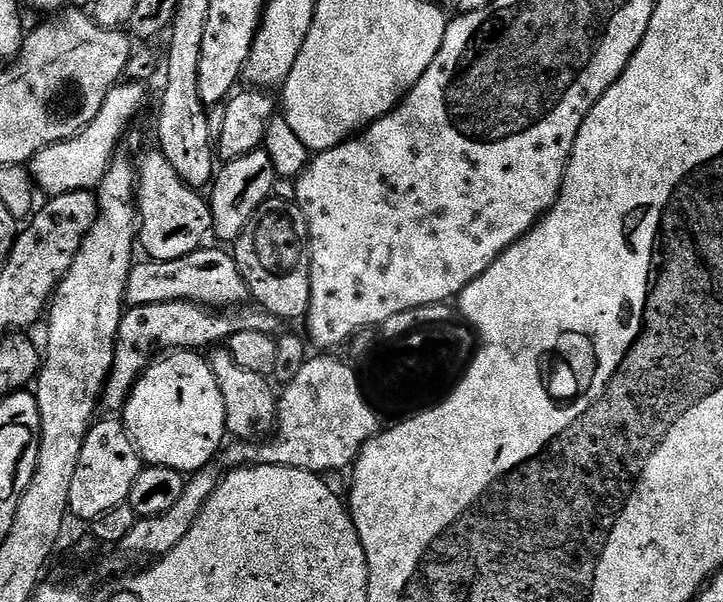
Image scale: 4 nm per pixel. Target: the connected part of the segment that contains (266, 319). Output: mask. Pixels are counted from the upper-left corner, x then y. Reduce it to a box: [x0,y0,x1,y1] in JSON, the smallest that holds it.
[103,300,279,410]

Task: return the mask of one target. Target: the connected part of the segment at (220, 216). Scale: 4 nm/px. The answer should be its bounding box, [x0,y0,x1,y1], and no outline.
[210,150,278,238]

